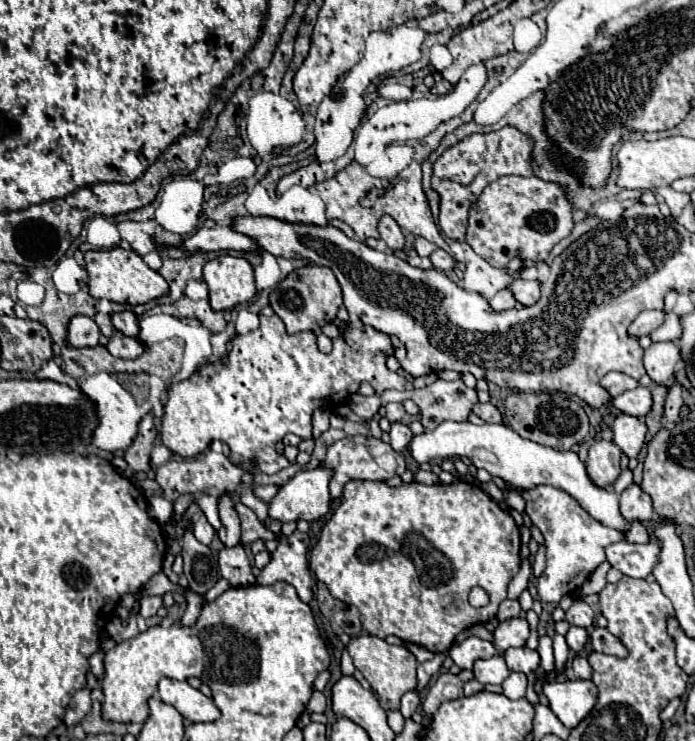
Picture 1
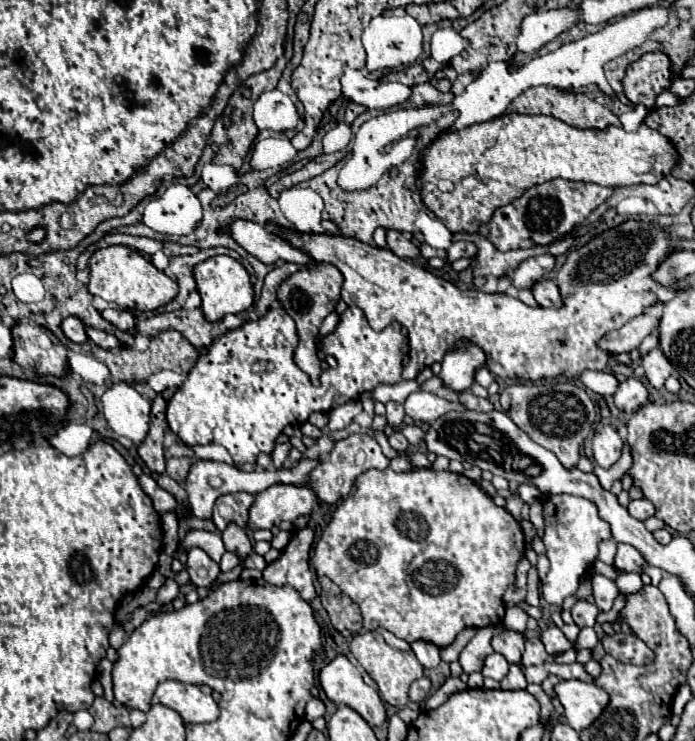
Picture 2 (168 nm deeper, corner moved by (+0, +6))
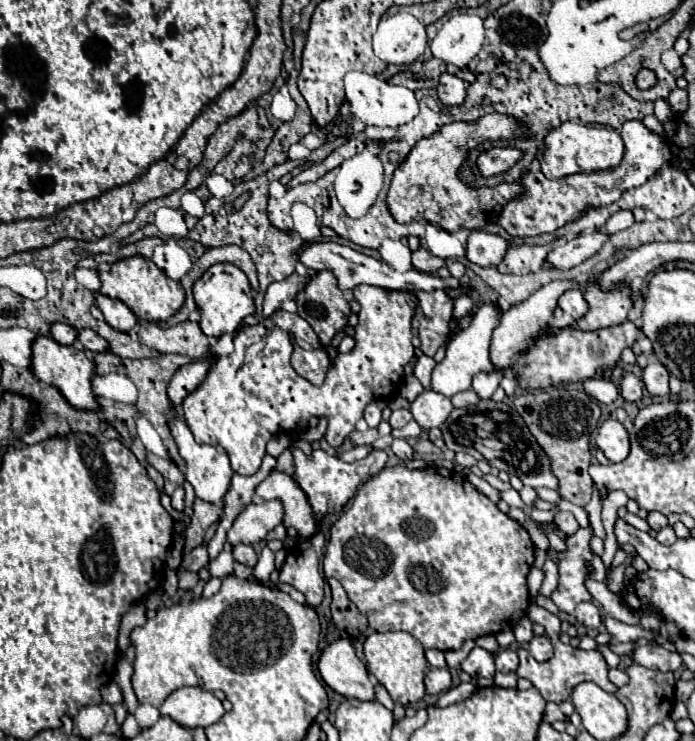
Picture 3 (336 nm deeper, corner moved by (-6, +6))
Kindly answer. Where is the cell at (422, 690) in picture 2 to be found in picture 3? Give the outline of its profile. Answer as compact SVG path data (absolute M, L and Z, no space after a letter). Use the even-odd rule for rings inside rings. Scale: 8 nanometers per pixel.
M432 668L426 674L426 692L428 694L442 694L452 686L452 678L448 668Z

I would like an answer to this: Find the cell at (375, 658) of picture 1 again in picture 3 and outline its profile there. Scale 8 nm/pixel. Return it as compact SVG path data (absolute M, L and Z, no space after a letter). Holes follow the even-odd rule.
M372 632L364 642L364 654L368 660L368 672L388 690L394 702L406 706L418 702L426 694L424 676L430 670L430 664L424 656L424 646L416 638L406 632Z

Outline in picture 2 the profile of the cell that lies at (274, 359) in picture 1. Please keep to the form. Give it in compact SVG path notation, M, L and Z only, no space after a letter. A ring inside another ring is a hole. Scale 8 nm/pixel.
M276 304L260 320L246 322L240 328L222 334L218 340L214 340L206 354L200 354L188 378L168 402L168 426L172 434L186 446L218 442L230 452L238 468L246 462L254 464L256 454L274 452L276 438L282 434L286 424L304 424L312 412L330 412L340 404L358 400L364 390L374 390L380 384L402 382L402 340L404 336L400 332L400 324L394 322L376 332L368 326L364 312L356 306L350 306L340 314L338 326L324 338L326 352L336 358L338 366L322 370L320 386L310 386L310 376L294 362L294 350L298 344L294 320L280 304Z

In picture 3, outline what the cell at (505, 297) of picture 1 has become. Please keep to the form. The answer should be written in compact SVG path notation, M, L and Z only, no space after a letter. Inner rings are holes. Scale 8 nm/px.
M594 230L590 234L572 236L570 240L566 240L564 246L556 246L548 254L548 262L554 268L572 268L572 266L578 266L584 260L588 260L590 256L594 256L602 248L602 244L606 240L608 240L608 234L602 234L598 230Z

